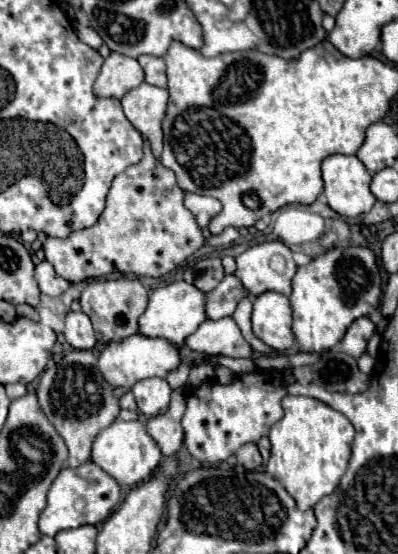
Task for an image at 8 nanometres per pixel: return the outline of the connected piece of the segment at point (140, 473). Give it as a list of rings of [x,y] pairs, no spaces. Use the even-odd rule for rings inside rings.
[[[116,418],[108,428],[104,428],[94,444],[92,444],[92,454],[90,460],[100,466],[104,472],[108,472],[120,486],[136,486],[140,482],[146,482],[152,474],[152,470],[158,466],[162,460],[162,454],[154,440],[148,436],[146,426],[142,422],[124,422]]]

